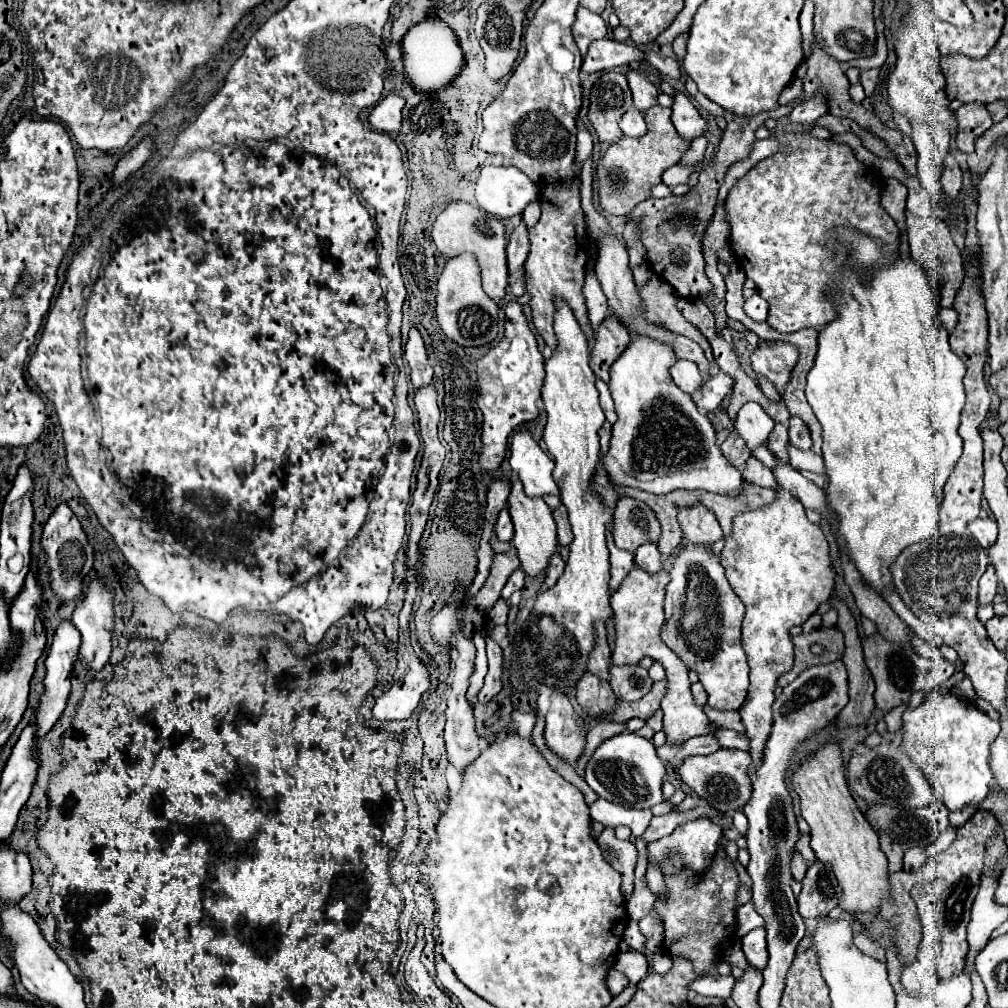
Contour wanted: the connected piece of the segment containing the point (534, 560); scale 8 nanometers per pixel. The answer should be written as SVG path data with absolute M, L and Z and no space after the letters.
M518 478L512 480L512 492L508 498L508 510L514 522L514 538L512 544L518 550L518 558L520 558L520 568L536 578L538 574L546 574L548 570L548 562L550 558L556 554L558 548L558 538L556 538L556 522L552 518L552 510L546 506L544 500L532 500L524 494L524 488L520 484Z

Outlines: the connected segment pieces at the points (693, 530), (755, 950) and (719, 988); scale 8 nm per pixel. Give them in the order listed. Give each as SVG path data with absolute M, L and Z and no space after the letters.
M696 502L694 506L684 508L678 514L678 524L684 536L688 538L688 542L692 544L710 546L722 538L722 530L714 512L708 510L702 502Z
M756 928L752 932L748 932L742 938L742 950L748 958L748 962L754 968L766 968L768 962L768 952L766 952L766 930L764 928Z
M733 975L728 976L706 976L696 982L692 982L692 990L700 992L702 996L714 996L714 998L731 997L732 989L735 984Z

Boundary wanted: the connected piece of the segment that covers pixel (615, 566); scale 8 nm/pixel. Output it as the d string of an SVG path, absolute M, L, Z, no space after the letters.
M608 532L608 550L610 550L610 592L614 592L622 580L628 576L628 572L632 570L634 566L634 554L626 552L626 550L620 550L616 548L614 540L612 540L612 534Z

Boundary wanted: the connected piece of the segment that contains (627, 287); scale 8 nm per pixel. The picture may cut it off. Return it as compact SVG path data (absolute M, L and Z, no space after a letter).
M604 238L604 240L598 240L598 244L600 244L600 256L596 260L596 276L598 276L600 284L602 284L602 290L604 290L606 298L608 298L608 306L610 306L612 314L628 328L628 332L632 336L648 336L652 340L666 342L666 344L672 346L676 358L692 360L698 366L700 372L710 372L712 364L708 364L708 360L704 358L702 348L696 342L692 342L690 338L684 338L680 334L674 334L674 332L670 332L670 330L666 330L666 328L662 328L662 326L658 326L658 324L654 324L654 322L650 322L646 318L646 314L644 314L646 306L644 306L644 302L640 298L640 292L636 288L632 270L628 266L628 252L626 252L624 244L620 240L616 240L616 238Z

